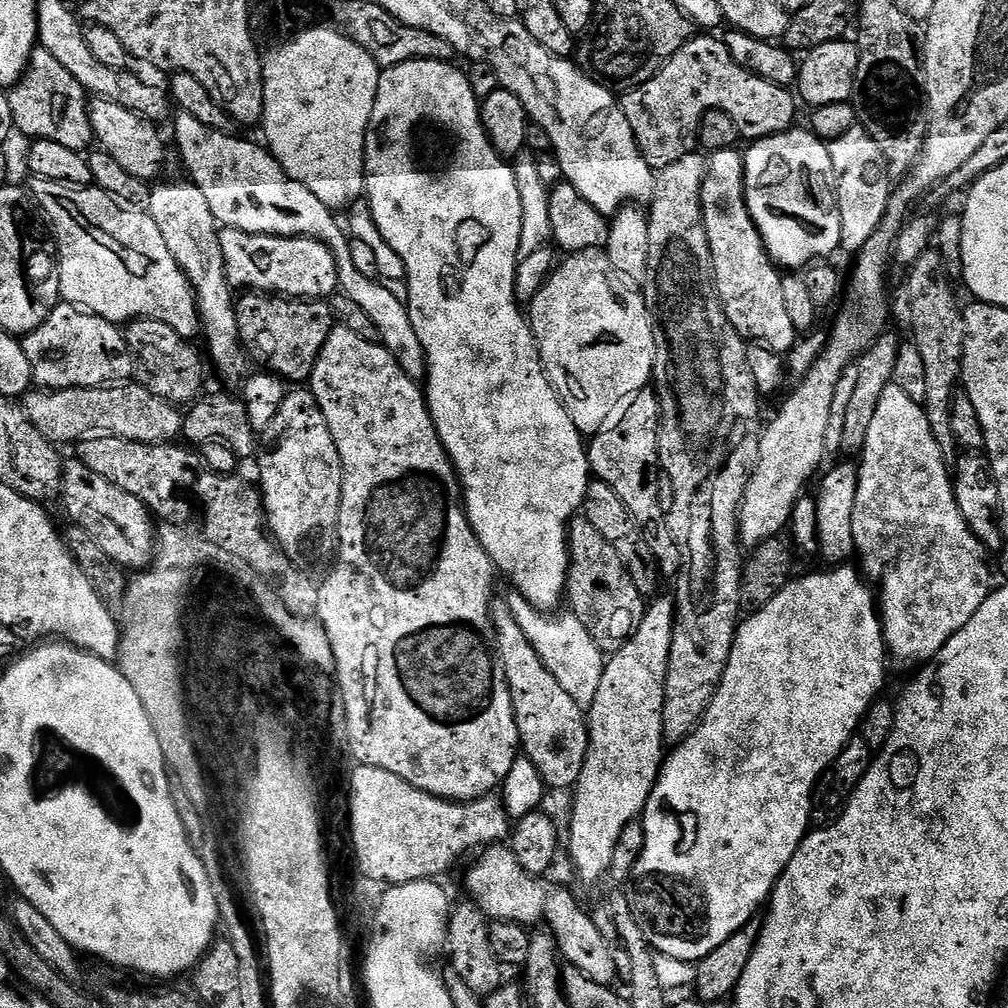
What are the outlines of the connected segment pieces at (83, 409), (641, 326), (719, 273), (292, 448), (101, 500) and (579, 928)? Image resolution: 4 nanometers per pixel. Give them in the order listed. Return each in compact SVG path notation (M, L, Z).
M136 382L103 388L33 390L23 397L22 407L38 434L57 446L72 446L93 434L117 436L135 444L170 444L184 430L181 409Z
M578 252L559 261L558 267L549 276L548 280L542 286L542 290L538 290L536 297L530 302L532 308L532 316L530 312L530 323L532 325L532 333L536 339L536 345L540 351L540 361L544 364L544 372L548 376L548 380L552 383L556 393L559 394L564 408L570 414L570 418L574 422L574 426L581 434L596 434L605 427L608 418L608 408L612 408L615 404L622 400L627 401L636 395L642 389L649 387L652 380L652 367L654 366L654 358L656 357L656 343L654 342L654 334L652 333L652 319L648 316L648 307L644 301L643 295L639 291L636 292L631 288L629 281L621 276L618 270L614 270L614 266L610 266L607 255L597 254L596 252Z
M727 148L721 152L713 152L707 157L708 169L704 175L702 182L702 190L700 191L700 209L704 215L704 229L706 230L706 238L710 246L710 254L712 255L712 279L716 282L716 293L720 295L720 305L724 307L724 313L728 319L728 323L732 325L739 336L744 337L745 341L752 344L760 344L764 348L769 348L771 352L787 354L792 351L793 345L798 342L798 333L796 327L790 322L790 318L786 315L786 306L782 303L782 276L778 271L777 265L774 263L767 250L764 248L764 239L761 238L760 232L756 228L756 223L750 218L748 207L744 201L744 158L736 148Z
M311 390L304 392L289 391L278 406L273 420L259 433L258 436L258 461L260 476L258 487L260 495L264 497L264 515L266 528L271 539L288 554L295 554L300 548L300 543L305 542L311 534L310 529L316 527L316 520L324 516L324 504L328 500L342 498L342 482L344 471L338 454L338 446L334 446L334 438L330 434L330 426L326 426L326 418L318 406Z
M79 458L64 464L62 501L68 516L76 520L75 527L89 536L100 549L125 570L144 570L151 565L158 551L158 535L152 525L153 513L134 494L118 490L114 482L106 482L102 474L86 468Z
M491 845L481 856L484 857L466 874L466 888L471 901L478 905L484 916L491 921L512 921L525 926L544 922L567 963L581 968L591 980L603 981L608 978L604 976L616 976L609 937L602 935L595 919L580 909L579 902L566 889L559 888L548 878L529 875L518 862L517 856L505 845Z

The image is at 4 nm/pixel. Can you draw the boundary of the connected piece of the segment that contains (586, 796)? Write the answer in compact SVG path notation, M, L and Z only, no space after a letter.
M671 595L663 596L653 599L647 605L636 633L613 651L616 653L605 663L602 682L598 682L598 694L586 710L588 753L582 766L582 774L576 779L574 791L571 793L572 821L568 824L568 832L566 828L566 852L572 855L576 876L584 884L596 884L603 876L605 879L609 875L614 846L618 846L622 830L626 830L628 824L643 817L644 807L666 759L660 711L664 708L664 683L670 658L672 627L676 621L676 605Z

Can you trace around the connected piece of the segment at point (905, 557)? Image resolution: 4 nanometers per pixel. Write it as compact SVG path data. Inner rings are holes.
M896 384L890 385L882 393L882 398L878 402L878 410L874 413L870 434L866 434L864 450L858 460L860 477L858 478L858 498L854 501L854 546L863 575L869 581L877 580L880 583L878 611L880 624L884 627L884 646L891 663L893 660L900 668L916 670L931 662L938 654L938 650L942 650L942 646L946 646L946 642L950 642L950 638L954 634L958 634L958 630L962 630L962 626L966 626L966 622L970 622L970 618L974 618L974 614L978 614L978 606L982 606L982 602L986 602L988 593L993 587L992 572L988 569L987 564L990 553L982 542L978 542L978 538L972 533L970 526L966 526L966 518L962 518L962 510L958 510L958 502L952 489L953 477L950 475L949 465L948 468L944 465L944 460L946 460L946 454L941 450L939 442L936 441L930 430L930 422L926 418L921 401L910 398L910 394L906 394L906 390L902 390Z

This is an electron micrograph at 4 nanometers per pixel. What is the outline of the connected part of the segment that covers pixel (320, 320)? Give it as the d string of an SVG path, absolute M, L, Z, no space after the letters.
M249 291L236 300L240 345L247 359L284 382L311 381L312 371L334 327L331 303L323 299L285 298Z

